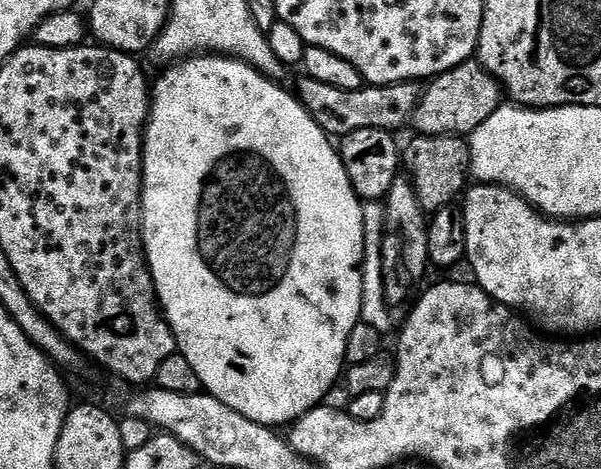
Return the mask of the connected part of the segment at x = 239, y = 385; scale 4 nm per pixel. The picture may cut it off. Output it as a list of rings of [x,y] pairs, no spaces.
[[[195,54],[187,59],[179,60],[167,67],[161,75],[163,76],[152,84],[150,115],[146,121],[146,135],[142,138],[142,251],[146,254],[146,264],[154,279],[154,289],[158,295],[162,315],[170,323],[170,329],[174,331],[177,351],[184,358],[188,358],[188,362],[192,362],[192,370],[196,370],[203,389],[209,395],[224,402],[224,406],[232,406],[236,414],[244,414],[244,418],[257,424],[289,426],[313,408],[319,407],[325,401],[322,399],[333,390],[334,383],[337,380],[339,383],[346,364],[348,334],[352,334],[352,326],[356,326],[362,318],[362,269],[366,259],[366,221],[368,219],[363,201],[359,200],[354,193],[354,188],[348,182],[348,170],[344,170],[342,154],[336,147],[335,141],[327,136],[326,131],[312,118],[312,114],[302,105],[297,95],[293,91],[285,92],[286,88],[281,83],[275,83],[242,60],[215,54]]]

